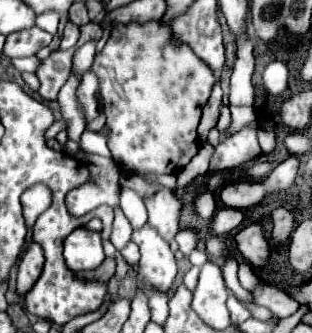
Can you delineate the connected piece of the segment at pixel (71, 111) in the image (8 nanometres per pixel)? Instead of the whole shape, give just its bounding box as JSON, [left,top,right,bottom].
[59,75,85,143]

